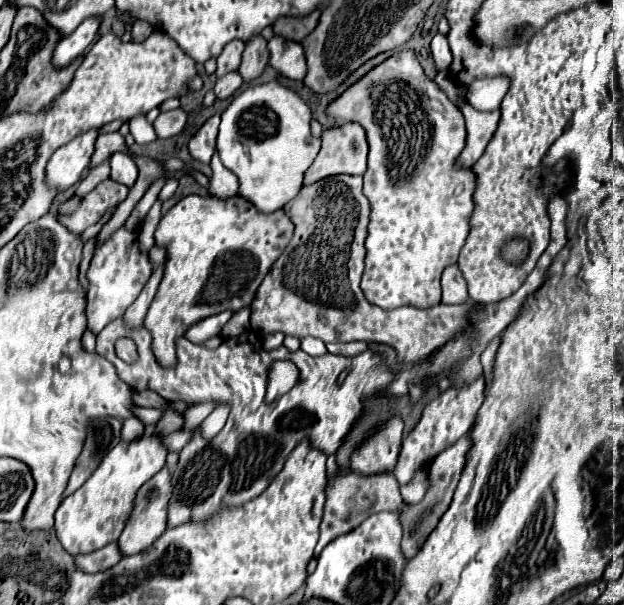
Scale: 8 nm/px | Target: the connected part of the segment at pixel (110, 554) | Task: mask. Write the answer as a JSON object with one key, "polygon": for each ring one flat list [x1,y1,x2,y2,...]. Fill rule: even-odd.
{"polygon":[[107,544,105,548,99,548,95,552,75,556,75,566,83,572,95,574,95,572,103,572,103,570,115,566,119,560,121,560,121,552,119,552,117,544]]}

